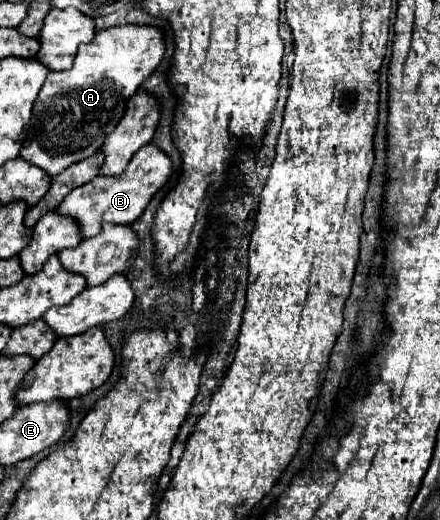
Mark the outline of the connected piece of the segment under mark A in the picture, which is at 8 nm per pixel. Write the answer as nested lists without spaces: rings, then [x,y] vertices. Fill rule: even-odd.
[[[115,26],[95,34],[89,44],[83,44],[77,50],[75,62],[71,70],[65,72],[49,72],[47,80],[39,92],[37,104],[33,106],[31,124],[27,128],[27,136],[23,140],[19,158],[25,162],[43,168],[51,178],[63,172],[67,166],[93,156],[101,146],[105,136],[119,124],[127,100],[139,90],[143,80],[159,66],[165,52],[163,34],[159,28],[153,26]]]

